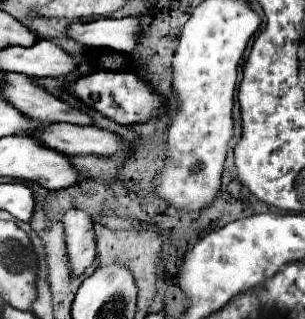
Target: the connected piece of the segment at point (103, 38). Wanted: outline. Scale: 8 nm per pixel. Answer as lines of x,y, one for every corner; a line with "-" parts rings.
137,17
99,19
93,23
75,23
69,27
69,37
89,47
107,47
119,53
133,53
137,37
141,37
143,21

